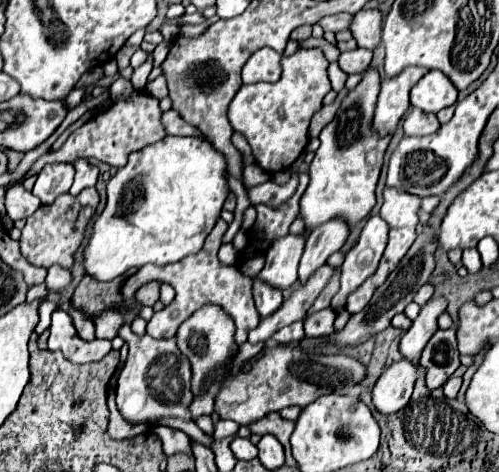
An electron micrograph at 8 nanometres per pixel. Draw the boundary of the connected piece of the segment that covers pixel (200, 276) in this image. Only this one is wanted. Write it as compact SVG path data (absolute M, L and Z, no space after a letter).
M220 219L220 221L216 221L214 229L206 237L206 241L204 241L204 245L202 245L202 249L198 253L186 255L182 261L170 263L170 265L146 265L146 267L138 269L136 275L132 275L132 277L125 280L121 289L124 300L132 299L136 291L150 281L168 283L176 291L174 301L166 309L162 309L160 313L154 313L154 317L148 321L146 333L150 337L154 337L154 339L170 339L170 337L174 337L176 331L178 331L178 327L194 311L198 311L206 303L218 305L220 309L224 309L232 317L232 321L234 321L236 327L235 341L238 346L246 343L248 333L260 323L260 315L258 315L258 311L254 307L254 299L252 299L252 293L250 293L250 279L244 277L244 275L240 275L236 271L236 267L224 267L218 261L218 247L220 247L224 231L226 231L226 223Z

